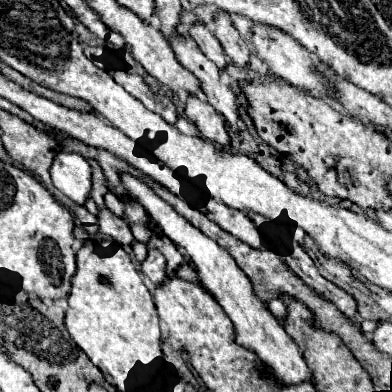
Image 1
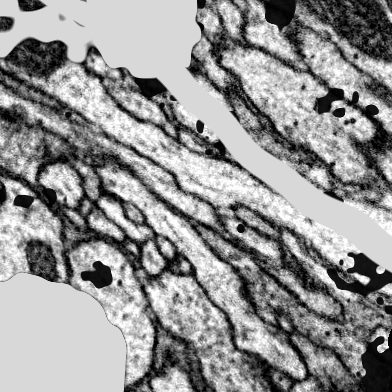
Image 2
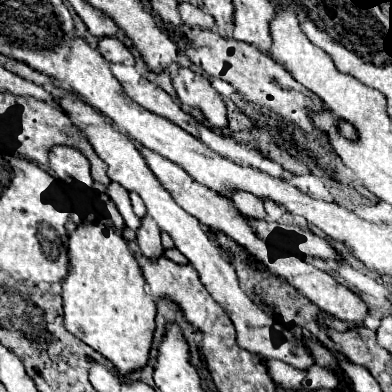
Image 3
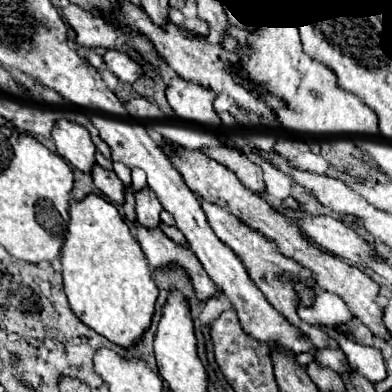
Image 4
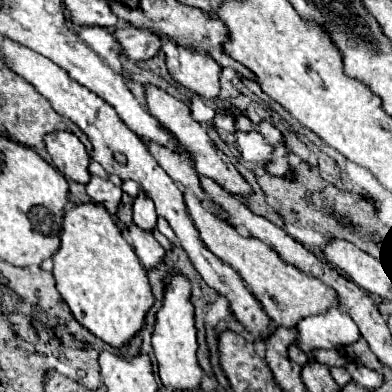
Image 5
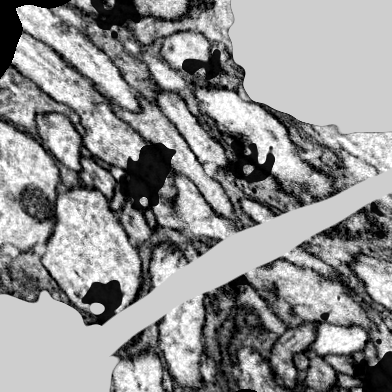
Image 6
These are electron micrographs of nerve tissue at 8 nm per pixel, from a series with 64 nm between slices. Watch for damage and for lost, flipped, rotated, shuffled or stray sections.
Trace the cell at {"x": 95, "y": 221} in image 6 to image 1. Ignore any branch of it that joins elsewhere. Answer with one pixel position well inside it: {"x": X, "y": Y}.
{"x": 113, "y": 317}

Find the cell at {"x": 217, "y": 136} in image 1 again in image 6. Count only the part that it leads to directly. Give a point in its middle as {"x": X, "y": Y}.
{"x": 190, "y": 53}

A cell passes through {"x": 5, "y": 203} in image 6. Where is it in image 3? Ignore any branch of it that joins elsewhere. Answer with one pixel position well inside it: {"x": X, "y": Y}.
{"x": 21, "y": 218}

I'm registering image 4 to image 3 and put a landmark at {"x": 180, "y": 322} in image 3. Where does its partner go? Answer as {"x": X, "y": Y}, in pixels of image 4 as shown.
{"x": 182, "y": 311}

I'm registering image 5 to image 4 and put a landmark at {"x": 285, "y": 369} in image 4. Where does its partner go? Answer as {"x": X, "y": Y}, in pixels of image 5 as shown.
{"x": 283, "y": 380}

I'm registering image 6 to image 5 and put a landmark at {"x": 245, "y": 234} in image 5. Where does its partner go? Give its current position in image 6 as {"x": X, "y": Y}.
{"x": 236, "y": 218}

